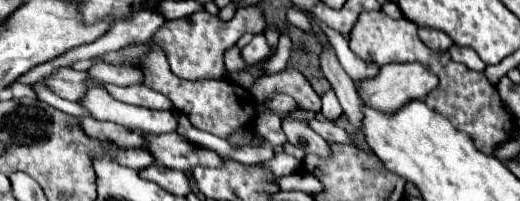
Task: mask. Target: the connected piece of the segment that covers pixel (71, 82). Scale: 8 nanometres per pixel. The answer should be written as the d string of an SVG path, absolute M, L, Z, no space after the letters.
M70 67L58 69L58 73L46 77L44 83L68 101L82 101L92 87L104 87L104 83L94 83L88 71L74 71Z

